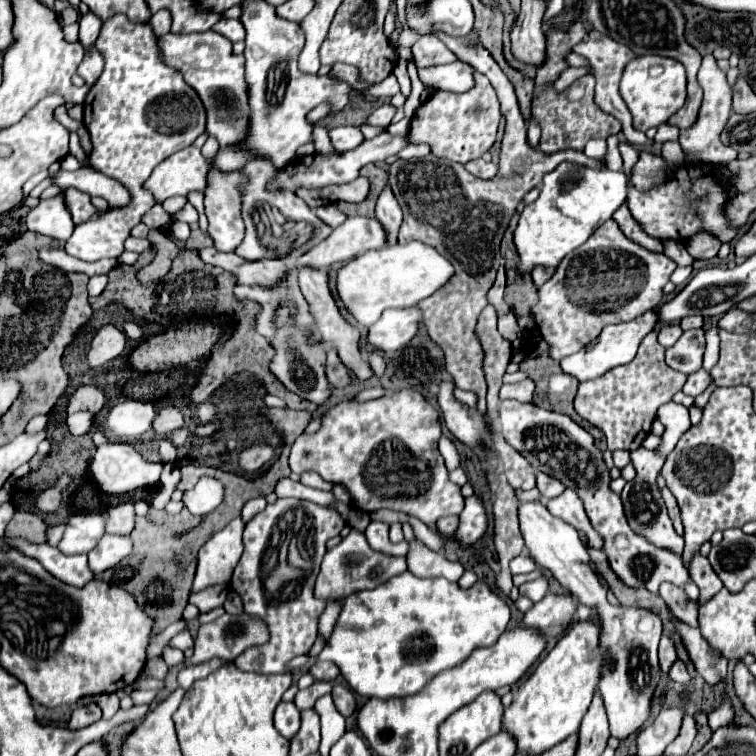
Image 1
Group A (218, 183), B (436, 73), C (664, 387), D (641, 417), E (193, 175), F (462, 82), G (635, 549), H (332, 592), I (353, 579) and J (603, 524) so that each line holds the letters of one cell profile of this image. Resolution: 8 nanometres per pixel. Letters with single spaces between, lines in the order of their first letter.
A
B F
C D
E
G J
H I

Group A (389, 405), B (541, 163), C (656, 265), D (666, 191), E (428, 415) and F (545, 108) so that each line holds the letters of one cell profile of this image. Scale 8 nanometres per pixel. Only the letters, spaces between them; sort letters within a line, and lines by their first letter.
A E
B
C
D
F

